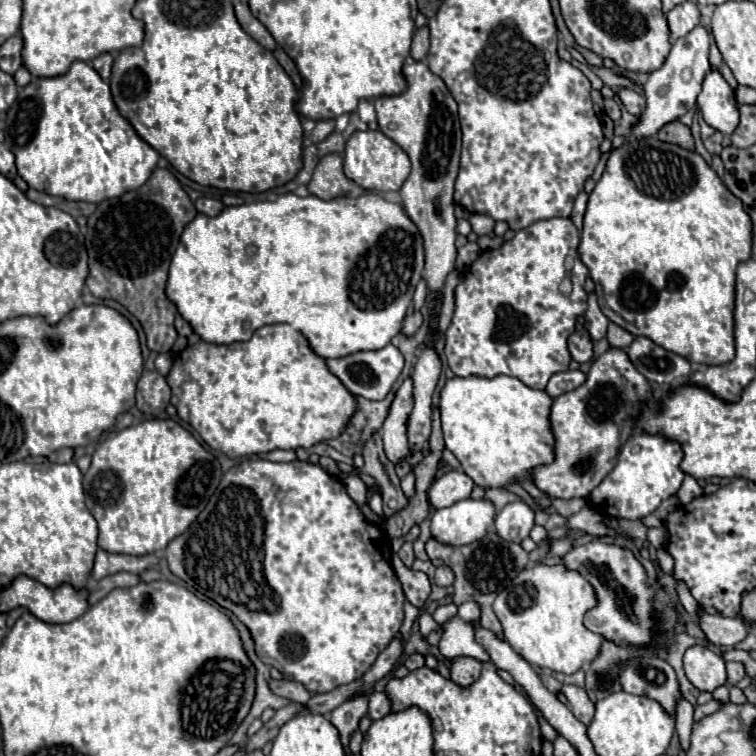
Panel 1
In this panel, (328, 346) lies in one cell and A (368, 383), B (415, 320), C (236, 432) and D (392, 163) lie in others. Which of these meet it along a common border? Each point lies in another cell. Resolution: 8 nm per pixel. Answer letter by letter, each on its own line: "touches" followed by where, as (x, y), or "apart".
A: touches (358, 351)
B: touches (403, 320)
C: touches (268, 325)
D: touches (375, 192)

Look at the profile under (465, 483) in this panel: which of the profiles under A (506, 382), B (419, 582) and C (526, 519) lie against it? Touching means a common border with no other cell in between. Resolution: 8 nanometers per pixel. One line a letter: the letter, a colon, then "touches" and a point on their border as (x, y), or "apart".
A: touches (468, 475)
B: apart
C: apart

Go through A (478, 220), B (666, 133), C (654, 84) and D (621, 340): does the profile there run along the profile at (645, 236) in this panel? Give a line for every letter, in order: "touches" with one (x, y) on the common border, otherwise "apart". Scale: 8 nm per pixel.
A: apart
B: touches (674, 143)
C: touches (645, 137)
D: touches (630, 331)

